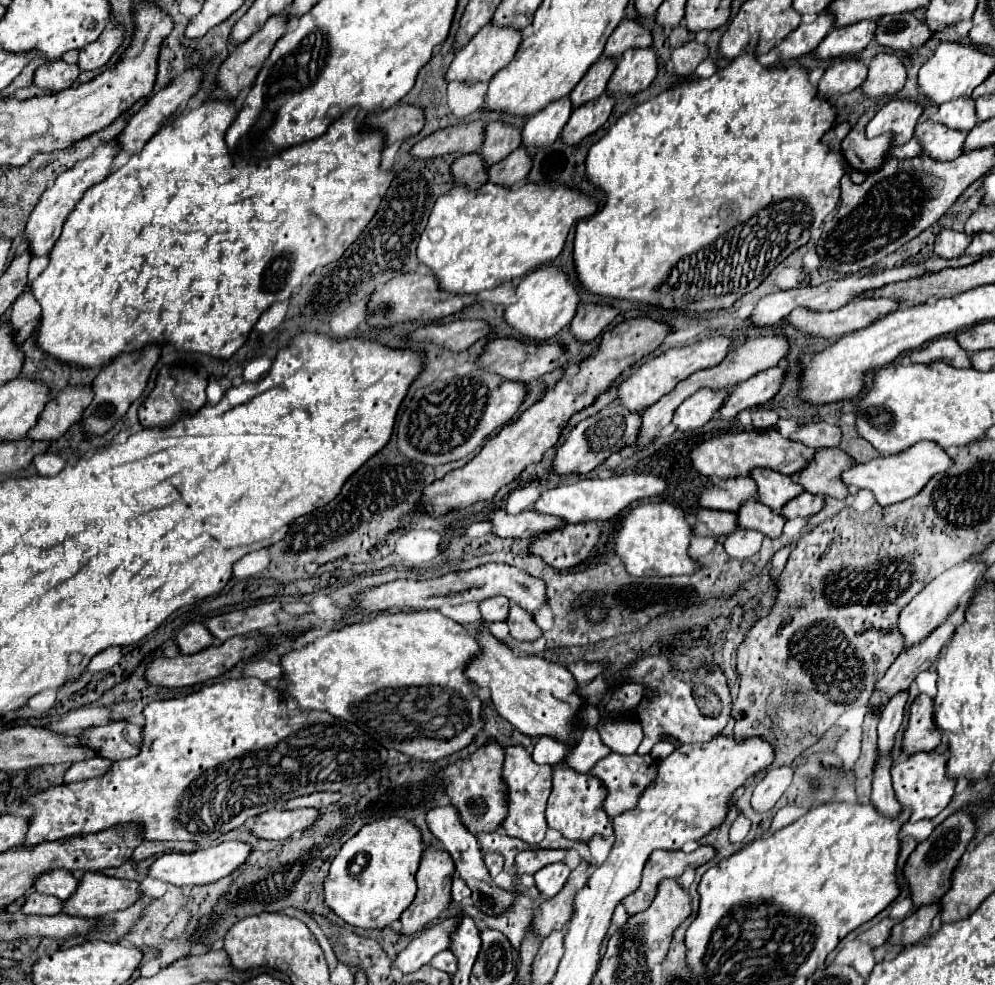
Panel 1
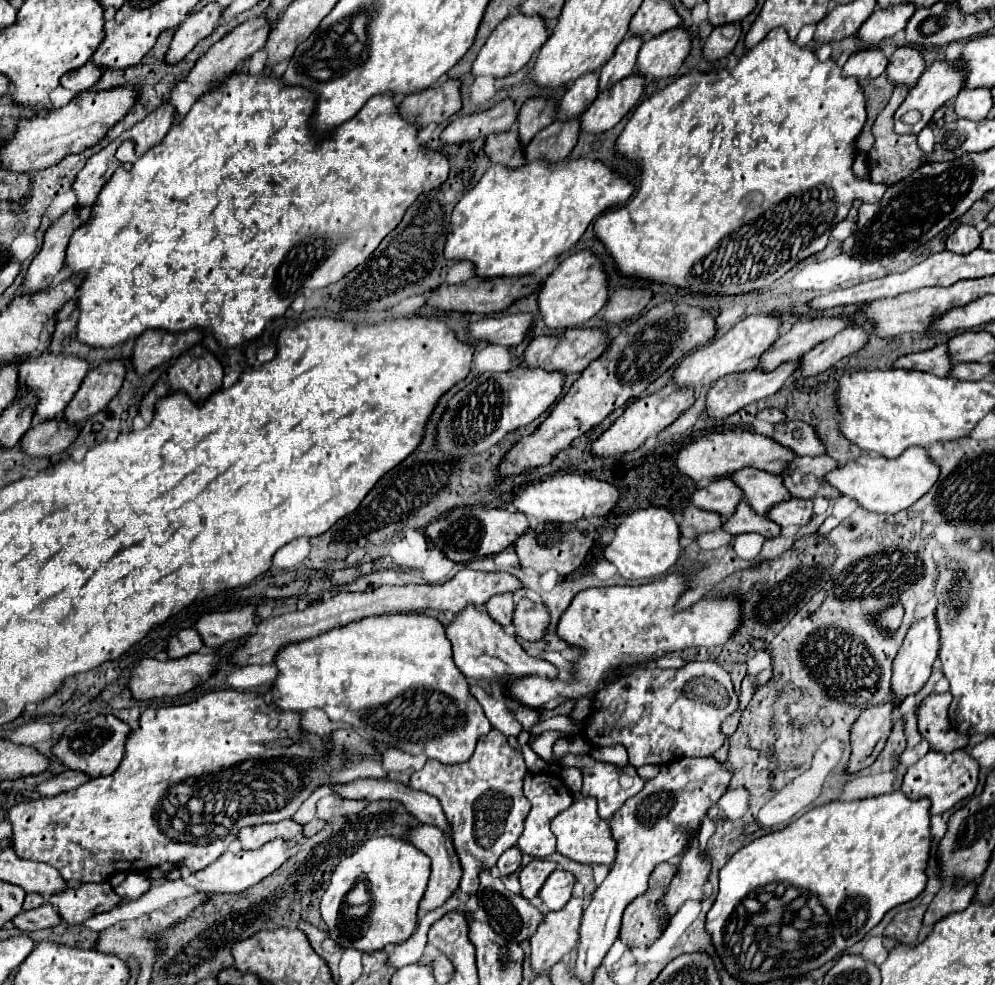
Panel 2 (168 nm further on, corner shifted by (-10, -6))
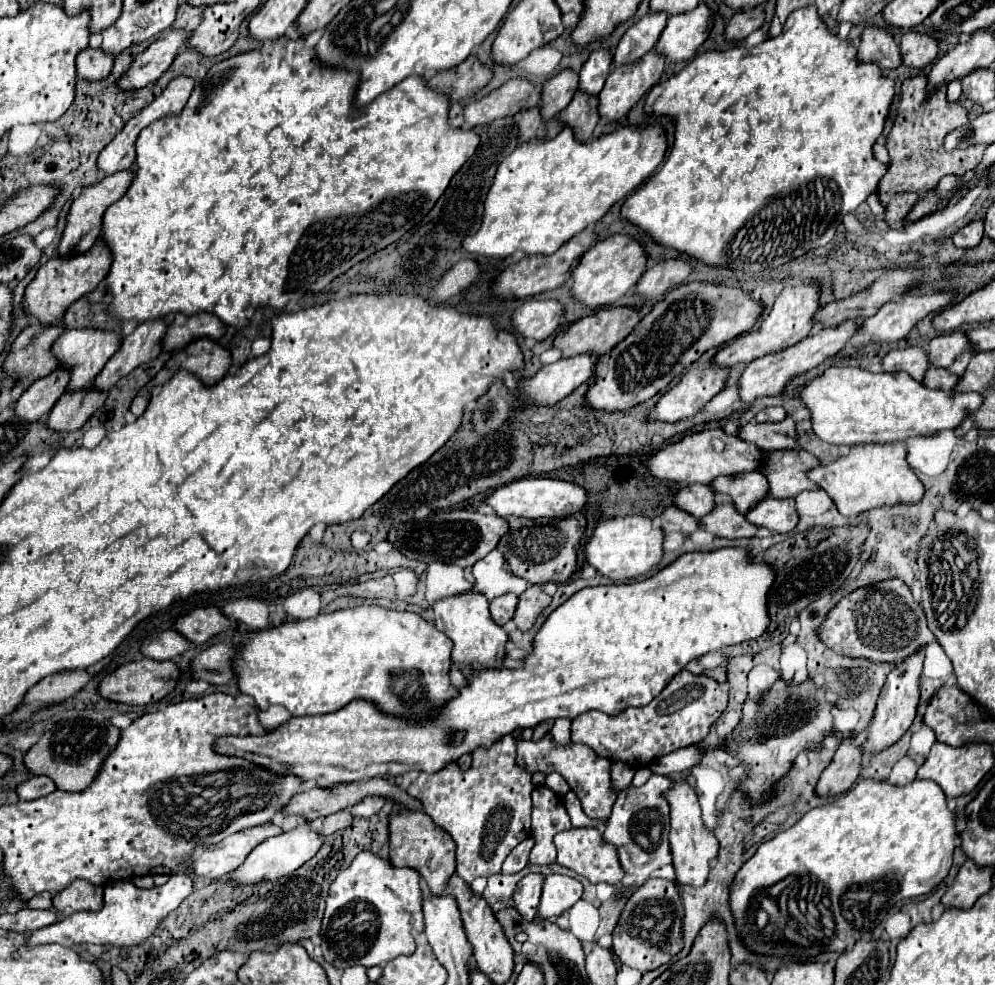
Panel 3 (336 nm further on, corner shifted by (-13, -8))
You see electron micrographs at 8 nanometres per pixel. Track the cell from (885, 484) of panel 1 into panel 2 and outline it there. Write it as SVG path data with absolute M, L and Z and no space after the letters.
M919 446L907 448L907 452L903 452L899 458L893 460L883 456L861 454L859 458L831 470L825 476L827 484L835 486L843 496L853 498L865 510L879 514L895 514L899 510L907 510L923 494L929 492L929 488L937 482L937 478L939 478L939 468L929 460L925 450Z

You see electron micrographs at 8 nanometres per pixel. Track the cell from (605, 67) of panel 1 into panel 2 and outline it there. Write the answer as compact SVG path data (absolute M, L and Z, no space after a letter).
M627 36L617 46L611 60L607 60L607 64L603 64L603 68L601 68L601 80L599 80L601 92L611 88L611 84L615 84L617 80L623 80L625 76L629 76L635 70L635 62L637 62L637 54L639 54L641 44L643 44L643 38Z

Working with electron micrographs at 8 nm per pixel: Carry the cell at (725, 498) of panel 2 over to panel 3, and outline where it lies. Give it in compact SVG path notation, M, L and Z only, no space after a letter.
M690 484L682 486L680 492L674 496L674 504L696 518L704 518L710 510L716 508L716 494L710 486Z

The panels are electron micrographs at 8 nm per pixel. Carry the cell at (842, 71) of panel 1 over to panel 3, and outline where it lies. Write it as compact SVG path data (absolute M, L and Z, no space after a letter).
M866 28L860 46L858 46L858 60L878 64L882 70L892 70L902 64L900 48L894 42L892 34L880 28Z

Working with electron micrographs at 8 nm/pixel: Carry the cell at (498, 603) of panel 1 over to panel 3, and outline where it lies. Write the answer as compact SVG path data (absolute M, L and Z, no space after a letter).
M512 592L494 598L490 602L490 614L492 614L494 622L500 624L500 626L504 626L508 620L512 620L512 616L516 612L516 604L518 604L518 596L512 594Z

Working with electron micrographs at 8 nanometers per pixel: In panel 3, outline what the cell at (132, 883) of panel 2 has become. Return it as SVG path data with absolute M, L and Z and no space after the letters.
M174 874L168 878L166 884L154 886L150 890L136 888L130 880L126 882L114 882L106 886L106 902L100 912L78 912L72 916L66 916L64 920L50 924L46 928L40 928L32 932L26 940L26 948L36 948L44 944L62 944L62 946L74 946L74 944L112 944L112 946L132 946L144 942L158 926L158 922L170 914L190 892L192 892L192 878L186 874Z

